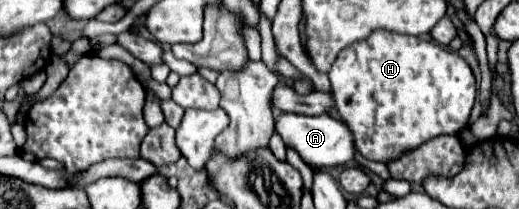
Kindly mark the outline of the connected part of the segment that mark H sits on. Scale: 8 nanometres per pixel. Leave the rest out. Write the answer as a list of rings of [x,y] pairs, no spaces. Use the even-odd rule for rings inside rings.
[[[374,31],[368,39],[356,41],[354,45],[338,53],[334,65],[328,71],[336,109],[354,133],[356,149],[362,157],[372,161],[388,163],[406,149],[414,149],[436,135],[456,135],[468,125],[468,117],[474,105],[476,87],[474,75],[468,63],[454,51],[446,51],[436,43],[422,41],[412,35],[398,35],[386,31]]]

